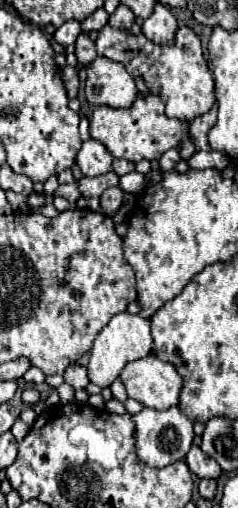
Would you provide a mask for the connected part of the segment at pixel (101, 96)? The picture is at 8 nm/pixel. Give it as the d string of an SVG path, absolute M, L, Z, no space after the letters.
M96 57L86 67L86 99L92 105L108 107L130 107L136 99L136 83L124 65L108 61L106 57Z

